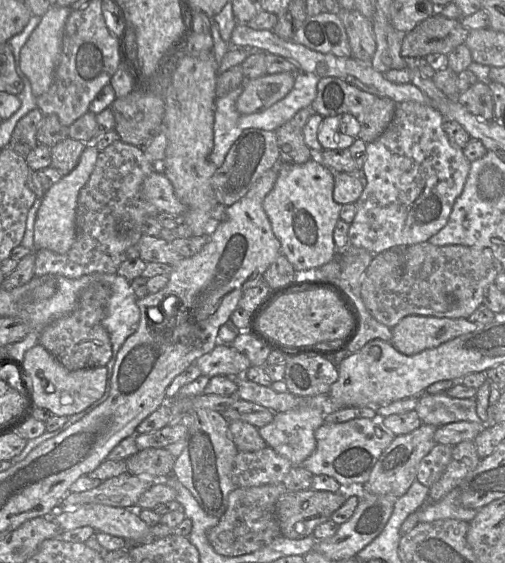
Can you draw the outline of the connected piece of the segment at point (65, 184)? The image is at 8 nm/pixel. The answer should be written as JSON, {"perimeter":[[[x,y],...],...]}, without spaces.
{"perimeter":[[[87,145],[80,156],[77,166],[68,174],[49,187],[44,196],[40,199],[41,204],[38,209],[34,223],[34,246],[35,249],[48,249],[58,254],[64,254],[73,245],[76,234],[76,209],[77,200],[81,189],[88,182],[99,151]]]}

